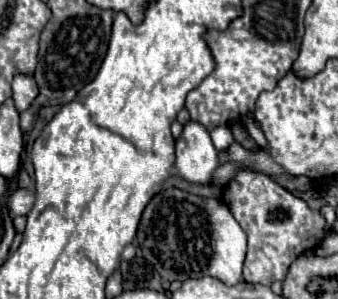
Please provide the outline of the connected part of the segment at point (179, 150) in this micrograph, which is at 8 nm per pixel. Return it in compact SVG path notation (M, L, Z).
M188 122L184 126L184 132L176 142L176 168L188 182L210 184L212 174L218 168L218 150L202 124Z

